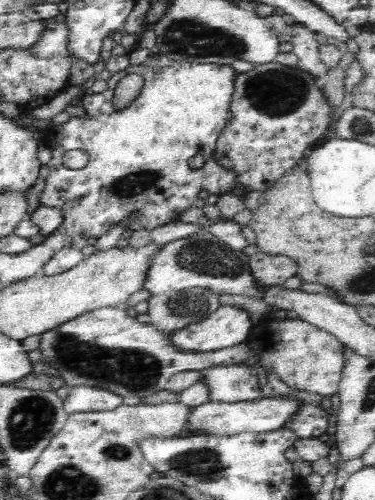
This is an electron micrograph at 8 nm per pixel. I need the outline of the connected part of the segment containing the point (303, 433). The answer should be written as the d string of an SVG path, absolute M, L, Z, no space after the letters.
M304 403L302 411L286 423L286 427L302 439L324 438L333 411L331 407L323 410L320 406Z

